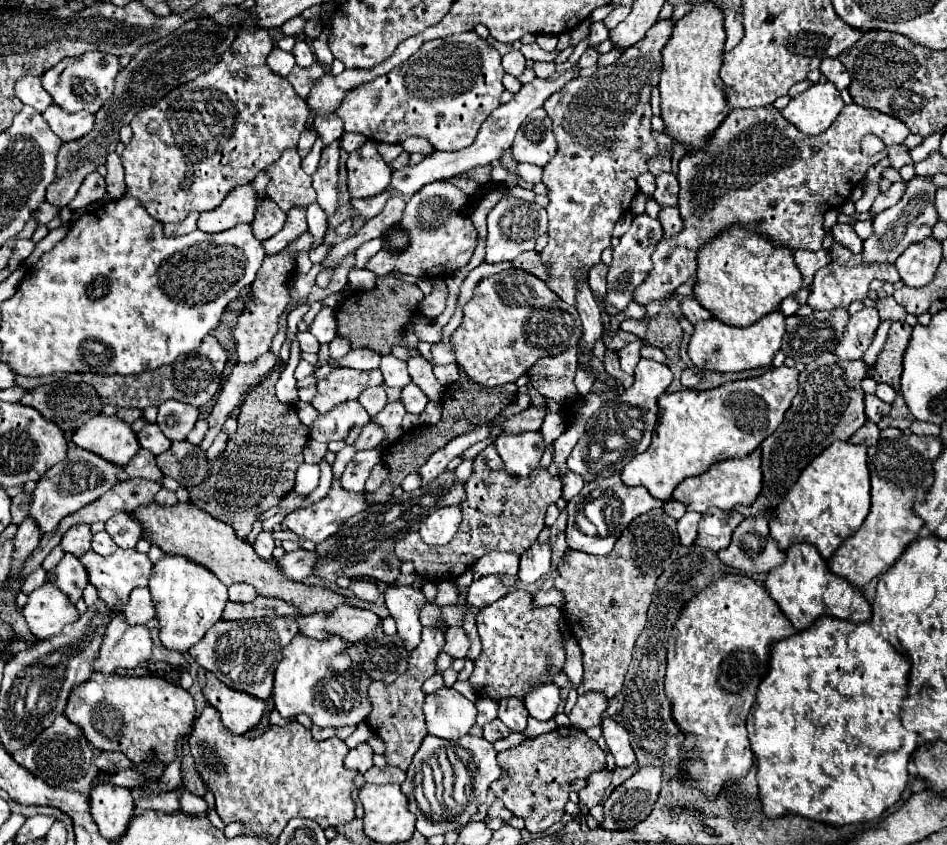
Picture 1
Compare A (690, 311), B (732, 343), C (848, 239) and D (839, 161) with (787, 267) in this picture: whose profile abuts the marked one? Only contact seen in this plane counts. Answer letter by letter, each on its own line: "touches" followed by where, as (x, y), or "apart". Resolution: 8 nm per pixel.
A: touches (702, 305)
B: touches (743, 326)
C: apart
D: touches (747, 227)

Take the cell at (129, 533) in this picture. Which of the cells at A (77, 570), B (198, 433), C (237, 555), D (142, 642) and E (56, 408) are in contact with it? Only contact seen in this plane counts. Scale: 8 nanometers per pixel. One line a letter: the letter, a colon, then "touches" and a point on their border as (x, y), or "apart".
A: apart
B: apart
C: touches (137, 523)
D: apart
E: apart

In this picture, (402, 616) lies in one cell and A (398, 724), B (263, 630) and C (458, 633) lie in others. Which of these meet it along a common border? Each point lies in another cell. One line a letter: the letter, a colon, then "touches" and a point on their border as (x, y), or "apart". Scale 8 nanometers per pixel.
A: touches (420, 640)
B: apart
C: apart

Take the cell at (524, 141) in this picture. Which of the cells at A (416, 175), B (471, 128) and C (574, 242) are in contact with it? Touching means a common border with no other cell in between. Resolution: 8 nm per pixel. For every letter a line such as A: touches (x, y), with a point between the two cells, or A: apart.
A: touches (522, 123)
B: apart
C: touches (553, 133)

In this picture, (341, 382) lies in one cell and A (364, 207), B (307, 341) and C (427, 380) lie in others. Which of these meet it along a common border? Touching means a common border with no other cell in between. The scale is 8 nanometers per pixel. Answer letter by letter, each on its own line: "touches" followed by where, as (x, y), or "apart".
A: apart
B: apart
C: apart

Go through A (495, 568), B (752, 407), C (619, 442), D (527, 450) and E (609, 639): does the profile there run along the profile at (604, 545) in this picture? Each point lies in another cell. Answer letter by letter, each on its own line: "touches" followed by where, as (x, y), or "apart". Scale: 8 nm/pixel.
A: apart
B: touches (642, 486)
C: touches (602, 477)
D: apart
E: touches (616, 539)

